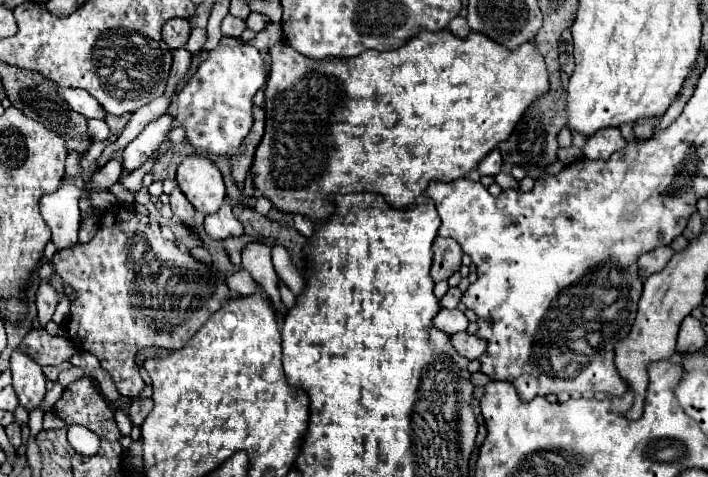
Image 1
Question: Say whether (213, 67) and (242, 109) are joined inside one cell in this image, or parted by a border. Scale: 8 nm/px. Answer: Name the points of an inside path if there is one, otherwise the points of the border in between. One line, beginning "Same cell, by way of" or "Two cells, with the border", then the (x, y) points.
Same cell, by way of (218, 70)

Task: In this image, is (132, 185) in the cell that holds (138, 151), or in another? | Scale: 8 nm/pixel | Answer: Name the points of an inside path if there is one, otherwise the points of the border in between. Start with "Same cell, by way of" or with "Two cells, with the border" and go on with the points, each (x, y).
Two cells, with the border (131, 172), (137, 170), (151, 155), (154, 155)

